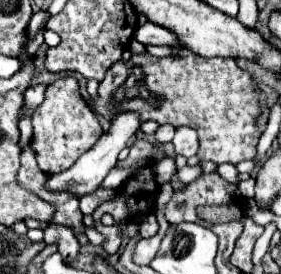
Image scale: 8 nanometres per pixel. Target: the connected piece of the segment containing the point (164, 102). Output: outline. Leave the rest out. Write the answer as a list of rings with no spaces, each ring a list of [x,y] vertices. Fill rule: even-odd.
[[[177,46],[177,56],[157,58],[147,52],[133,54],[131,60],[117,60],[115,66],[109,66],[105,72],[105,80],[99,84],[99,98],[93,102],[95,112],[99,112],[105,120],[111,120],[117,112],[133,110],[141,114],[141,120],[155,120],[159,124],[171,126],[191,126],[199,134],[201,154],[199,160],[211,160],[215,164],[239,164],[243,160],[255,158],[255,148],[261,132],[255,128],[255,118],[259,116],[257,96],[251,88],[251,74],[237,66],[233,58],[203,58],[199,54],[189,52],[185,46]]]

